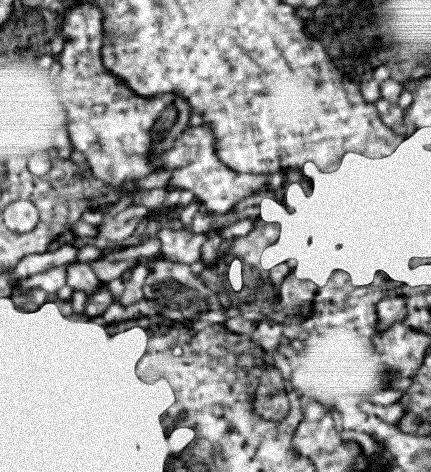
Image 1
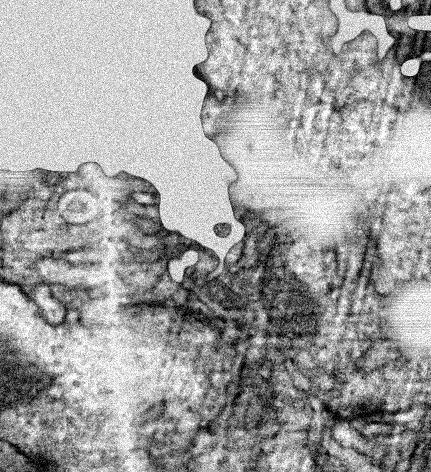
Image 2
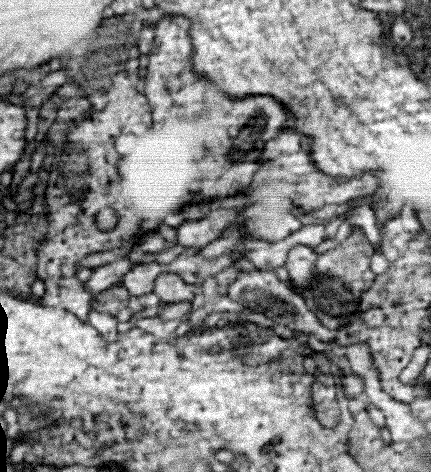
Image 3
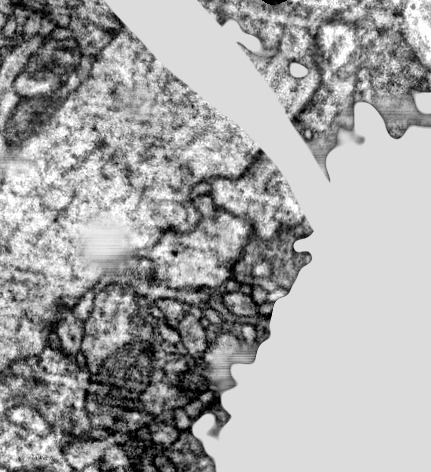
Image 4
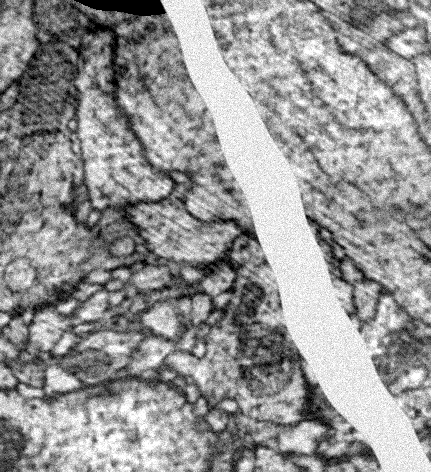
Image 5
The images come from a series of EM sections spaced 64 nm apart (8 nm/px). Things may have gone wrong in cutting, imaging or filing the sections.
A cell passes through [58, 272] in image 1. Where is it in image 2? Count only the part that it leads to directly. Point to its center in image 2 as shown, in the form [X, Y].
[68, 275]

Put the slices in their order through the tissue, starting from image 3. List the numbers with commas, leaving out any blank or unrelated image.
3, 1, 2, 4, 5

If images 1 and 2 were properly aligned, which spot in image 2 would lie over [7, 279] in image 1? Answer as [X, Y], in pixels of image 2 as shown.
[49, 265]

